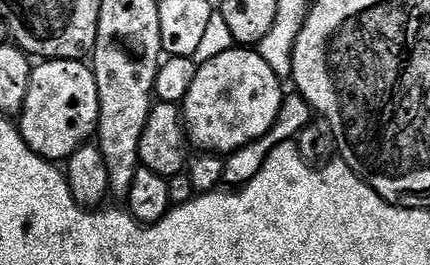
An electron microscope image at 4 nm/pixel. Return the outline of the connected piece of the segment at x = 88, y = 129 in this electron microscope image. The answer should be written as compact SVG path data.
M48 58L31 70L29 91L26 92L17 128L35 154L47 161L61 163L92 138L98 128L99 115L100 95L97 94L95 72L90 64L84 60Z

